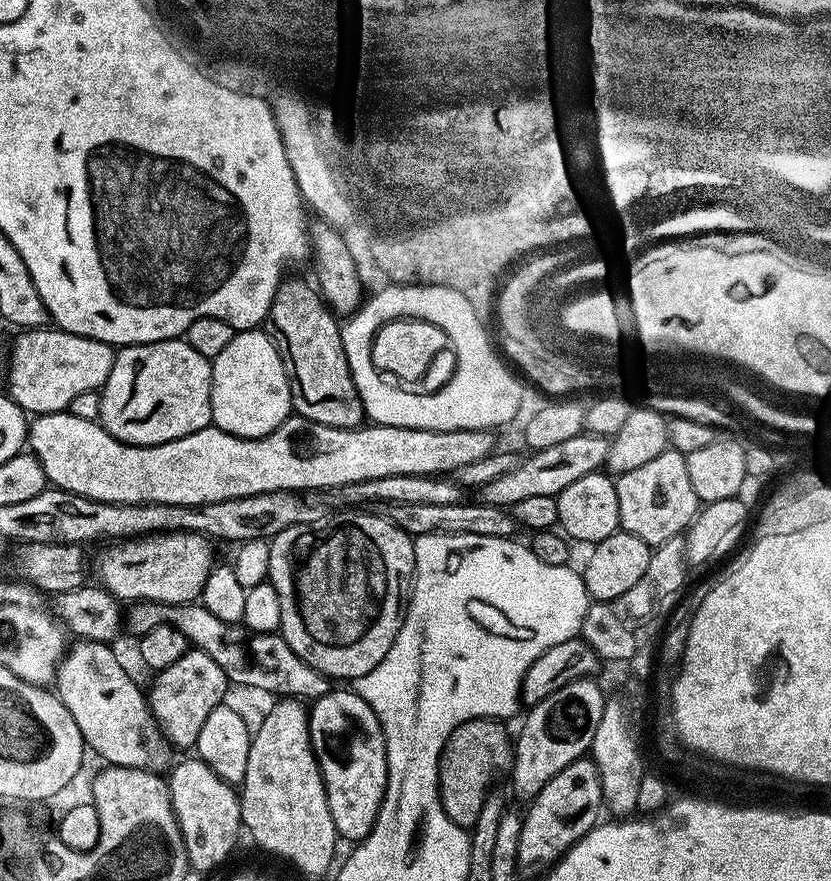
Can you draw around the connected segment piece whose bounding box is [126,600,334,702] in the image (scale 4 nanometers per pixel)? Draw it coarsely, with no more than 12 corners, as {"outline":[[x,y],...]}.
{"outline":[[136,602],[136,638],[169,624],[233,684],[311,702],[334,684],[276,632],[215,617],[200,602]]}

